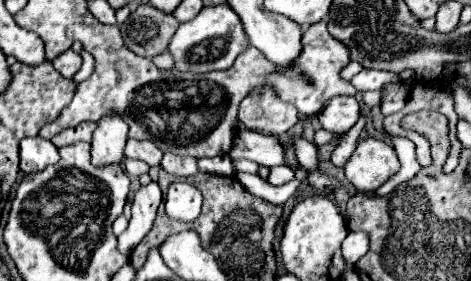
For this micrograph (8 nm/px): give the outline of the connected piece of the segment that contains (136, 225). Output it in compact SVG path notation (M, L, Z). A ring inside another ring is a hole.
M150 182L148 186L142 186L136 192L136 196L132 200L132 218L130 218L130 224L118 236L118 248L120 248L122 254L128 256L128 252L132 252L132 248L152 228L160 202L162 202L162 192L160 192L160 186L156 182Z

